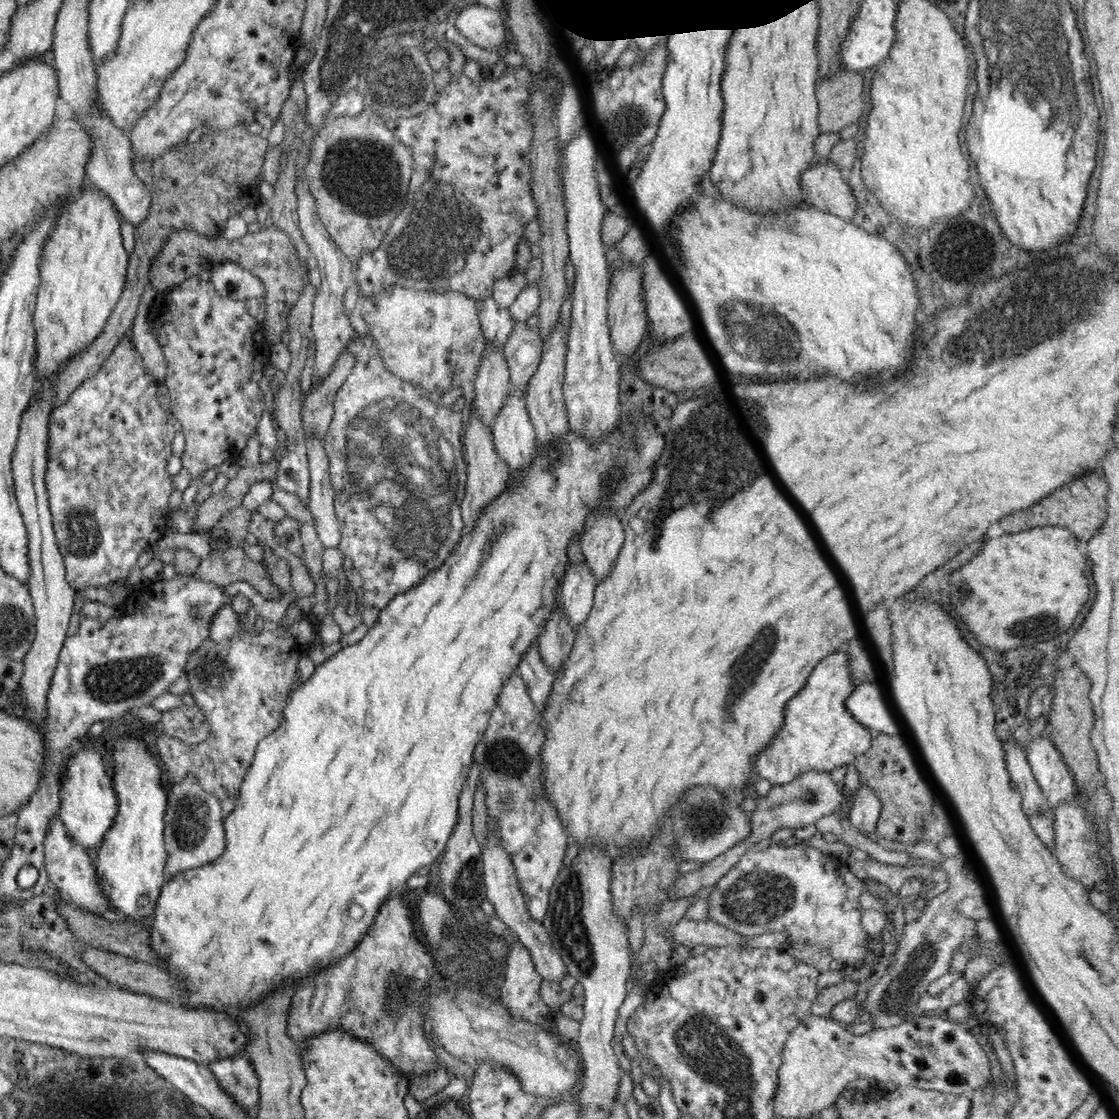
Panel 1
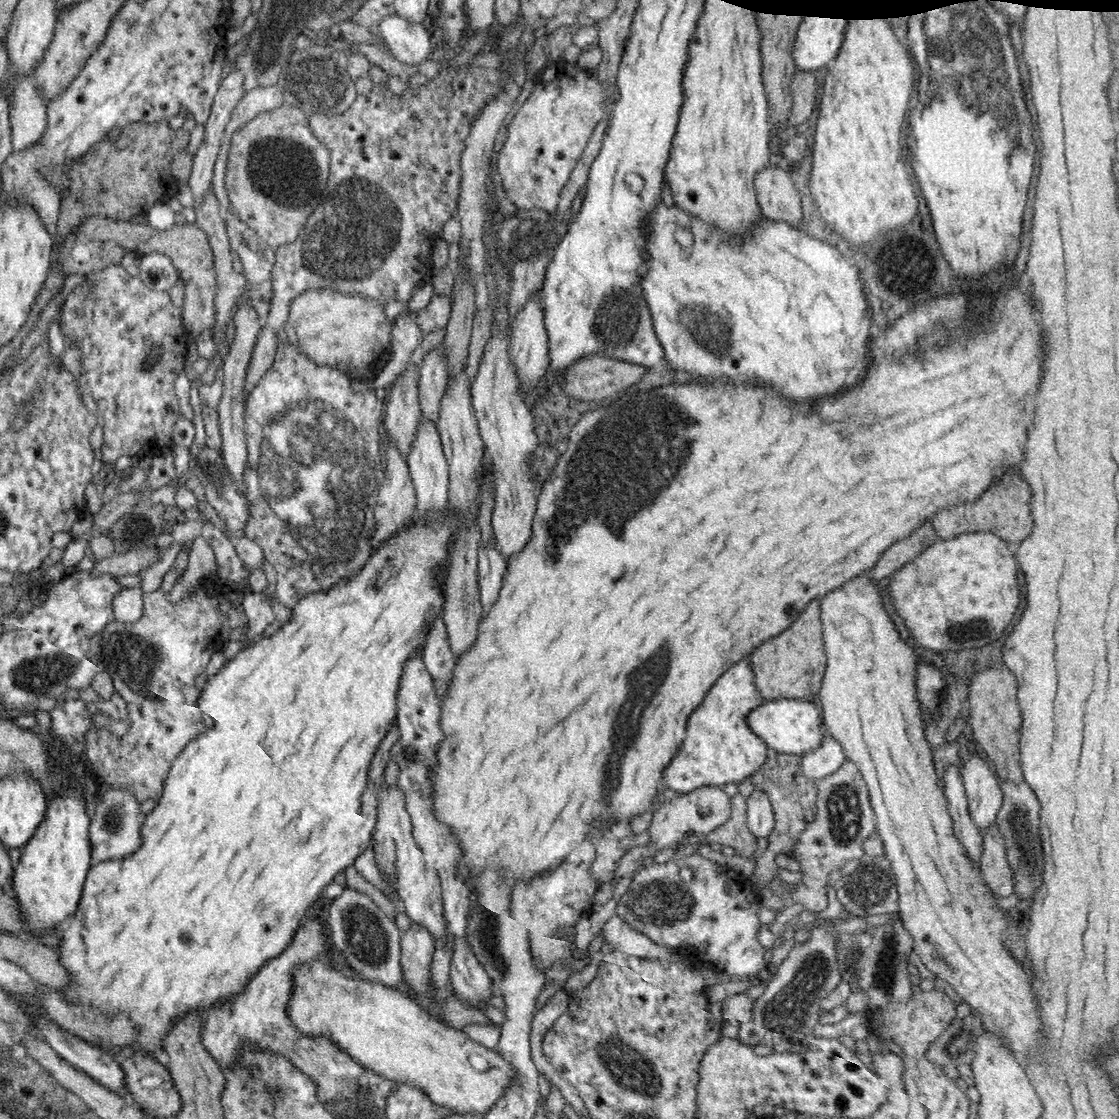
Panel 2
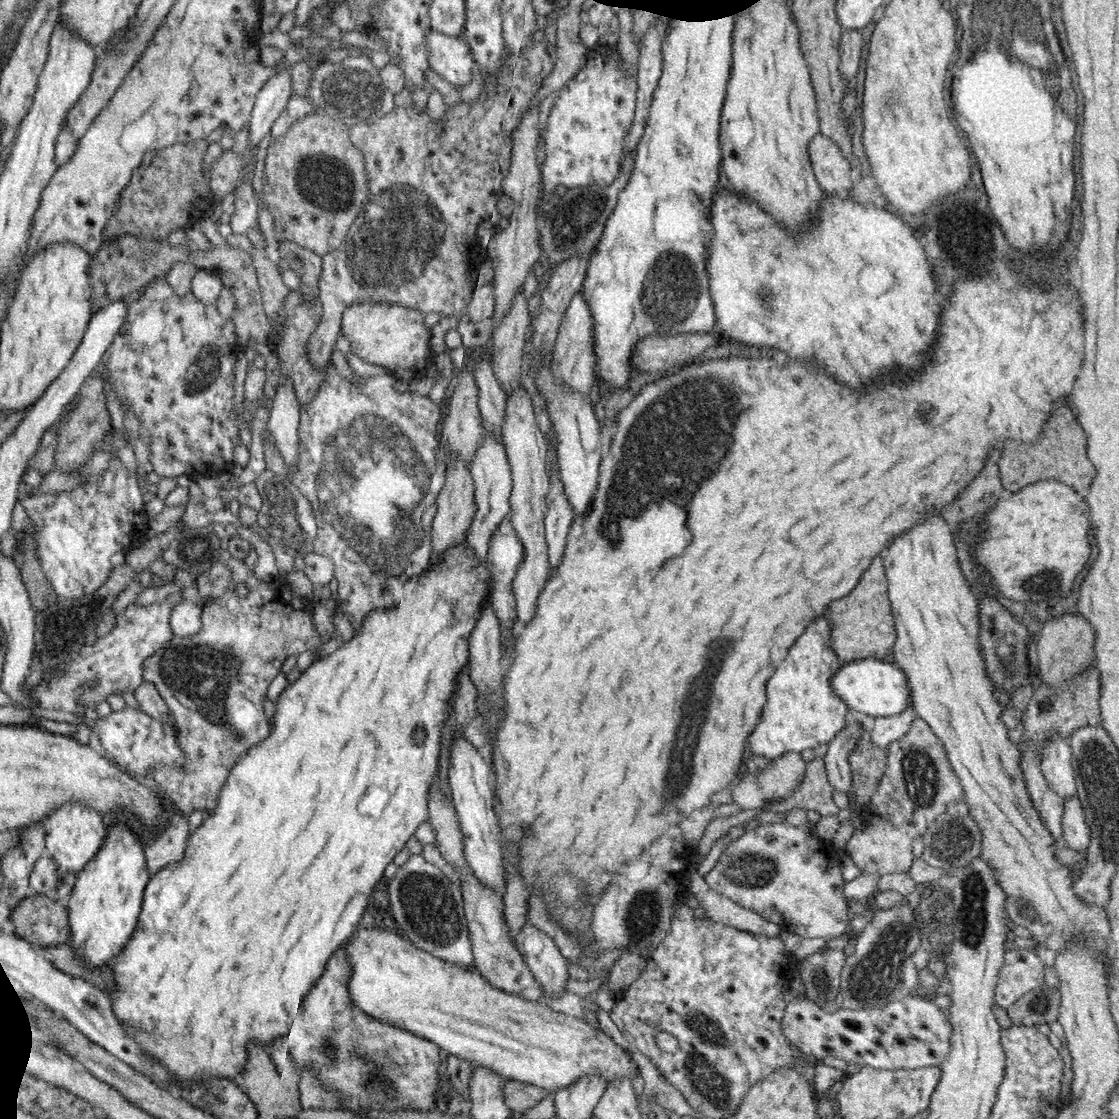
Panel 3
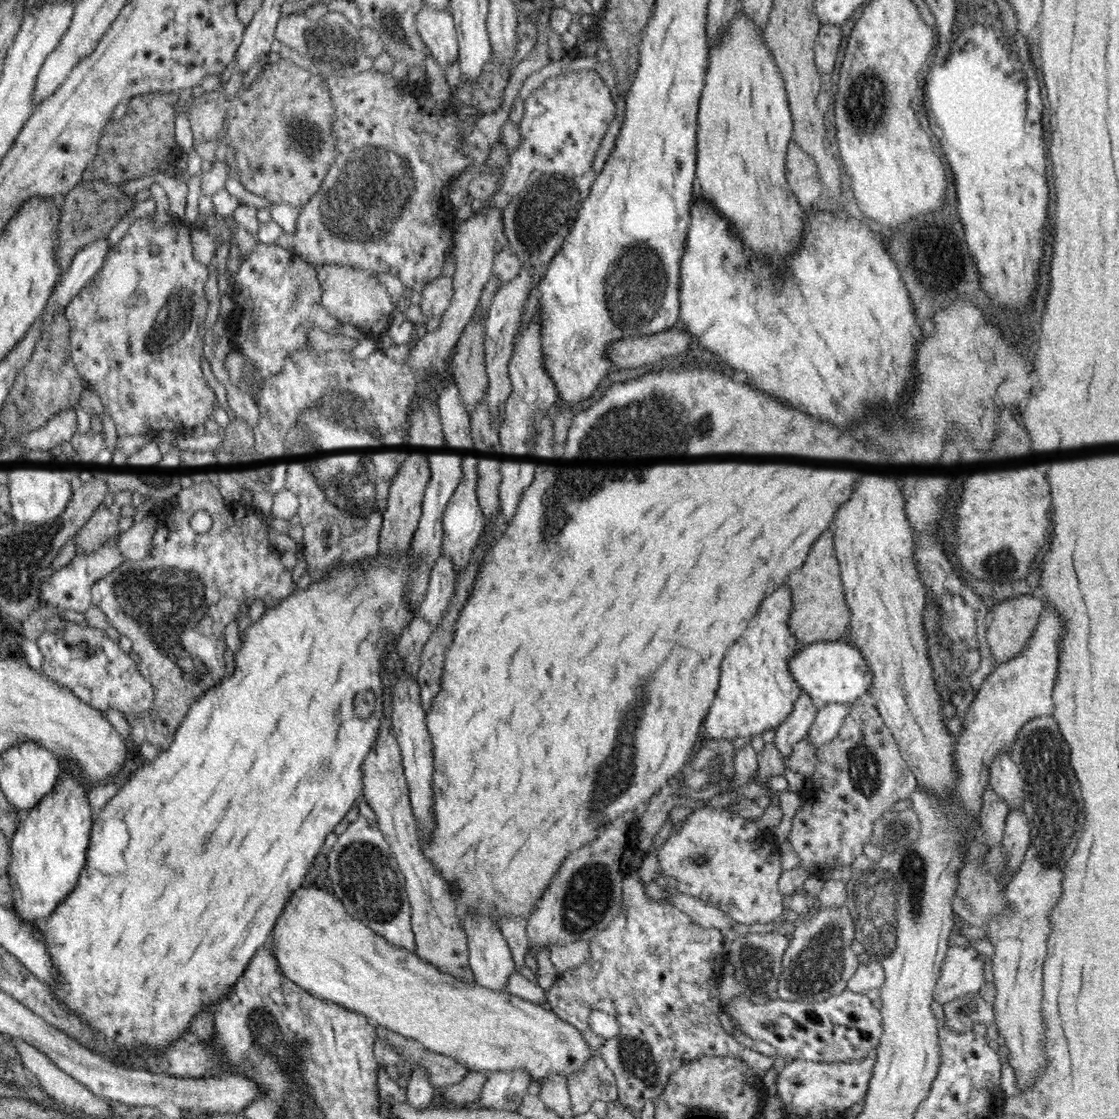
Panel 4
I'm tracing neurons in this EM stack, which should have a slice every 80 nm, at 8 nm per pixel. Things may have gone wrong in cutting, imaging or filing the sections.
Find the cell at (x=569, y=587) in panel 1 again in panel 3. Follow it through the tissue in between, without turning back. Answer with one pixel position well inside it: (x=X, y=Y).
(x=559, y=513)

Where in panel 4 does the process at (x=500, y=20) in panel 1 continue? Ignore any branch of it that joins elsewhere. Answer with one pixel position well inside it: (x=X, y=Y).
(x=436, y=29)

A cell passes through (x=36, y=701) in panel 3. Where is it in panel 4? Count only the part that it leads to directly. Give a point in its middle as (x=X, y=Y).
(x=69, y=588)

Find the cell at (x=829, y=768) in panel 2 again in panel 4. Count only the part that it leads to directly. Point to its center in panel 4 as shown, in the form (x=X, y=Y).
(x=827, y=723)

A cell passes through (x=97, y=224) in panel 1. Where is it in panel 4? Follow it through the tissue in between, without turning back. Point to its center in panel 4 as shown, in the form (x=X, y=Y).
(x=9, y=293)

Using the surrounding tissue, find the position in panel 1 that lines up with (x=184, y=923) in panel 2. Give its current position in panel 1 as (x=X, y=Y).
(x=261, y=924)

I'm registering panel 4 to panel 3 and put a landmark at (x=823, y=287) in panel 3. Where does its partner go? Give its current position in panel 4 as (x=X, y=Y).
(x=790, y=292)

